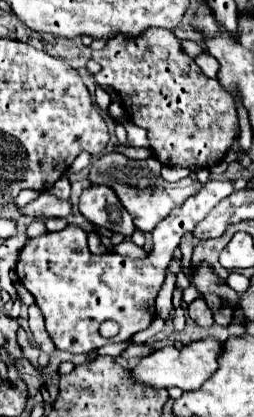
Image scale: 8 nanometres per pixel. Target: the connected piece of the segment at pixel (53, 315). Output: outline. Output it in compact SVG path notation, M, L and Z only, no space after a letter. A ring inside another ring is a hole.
M208 181L184 205L176 207L152 231L153 251L142 261L132 261L118 253L92 255L86 245L86 233L78 225L68 225L56 233L28 237L16 263L20 283L34 295L40 307L46 331L50 333L56 349L70 353L90 353L106 343L128 341L134 333L144 331L156 317L156 295L164 283L172 251L179 245L184 233L192 231L216 203L234 191L232 181ZM106 257L106 259L92 259ZM116 321L120 333L116 337L100 337L100 323Z

